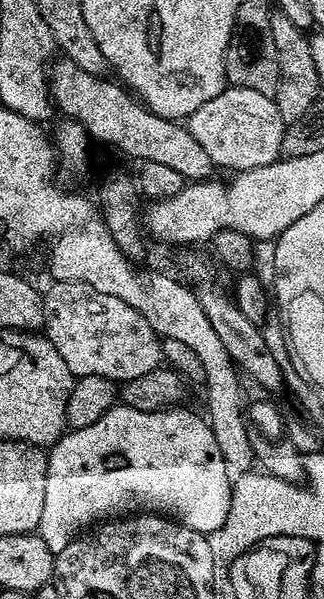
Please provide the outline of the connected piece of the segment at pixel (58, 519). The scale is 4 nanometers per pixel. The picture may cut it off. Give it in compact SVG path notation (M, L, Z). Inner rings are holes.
M116 405L100 421L88 425L88 429L70 429L63 434L57 443L49 448L46 456L46 472L48 473L48 485L44 489L44 513L40 513L40 525L36 534L42 538L44 545L52 552L68 549L68 545L74 542L79 535L89 532L95 525L103 521L114 521L119 517L129 517L135 513L153 513L167 519L173 519L176 523L182 523L193 531L209 533L220 529L226 523L228 509L230 508L230 489L232 486L231 472L226 470L226 462L216 445L216 437L212 433L209 424L198 419L190 411L183 409L167 409L165 411L141 411L125 405Z

